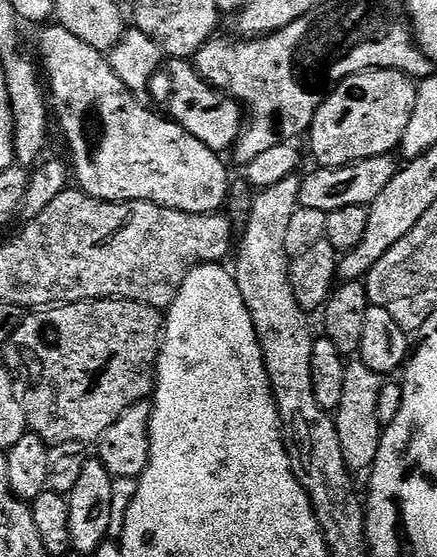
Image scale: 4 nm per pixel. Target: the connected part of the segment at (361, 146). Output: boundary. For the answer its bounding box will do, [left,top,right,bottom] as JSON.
[308,70,417,168]

